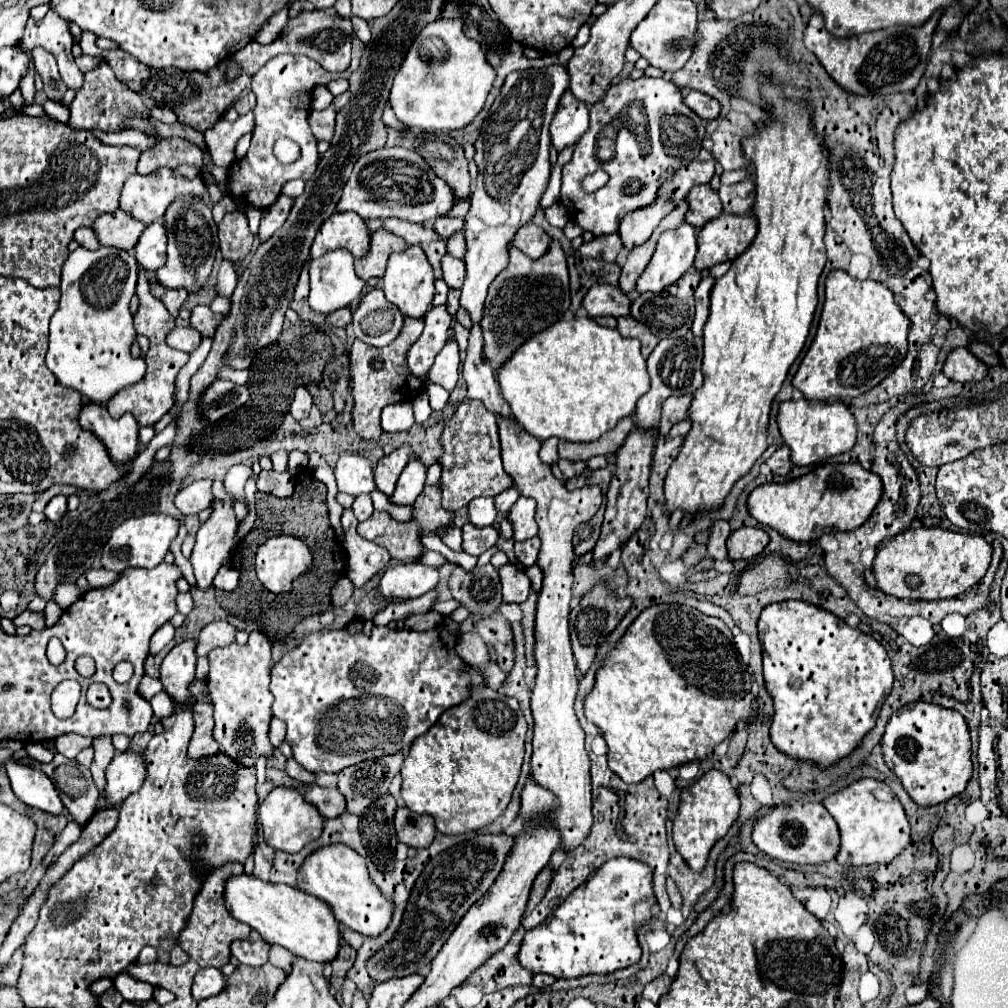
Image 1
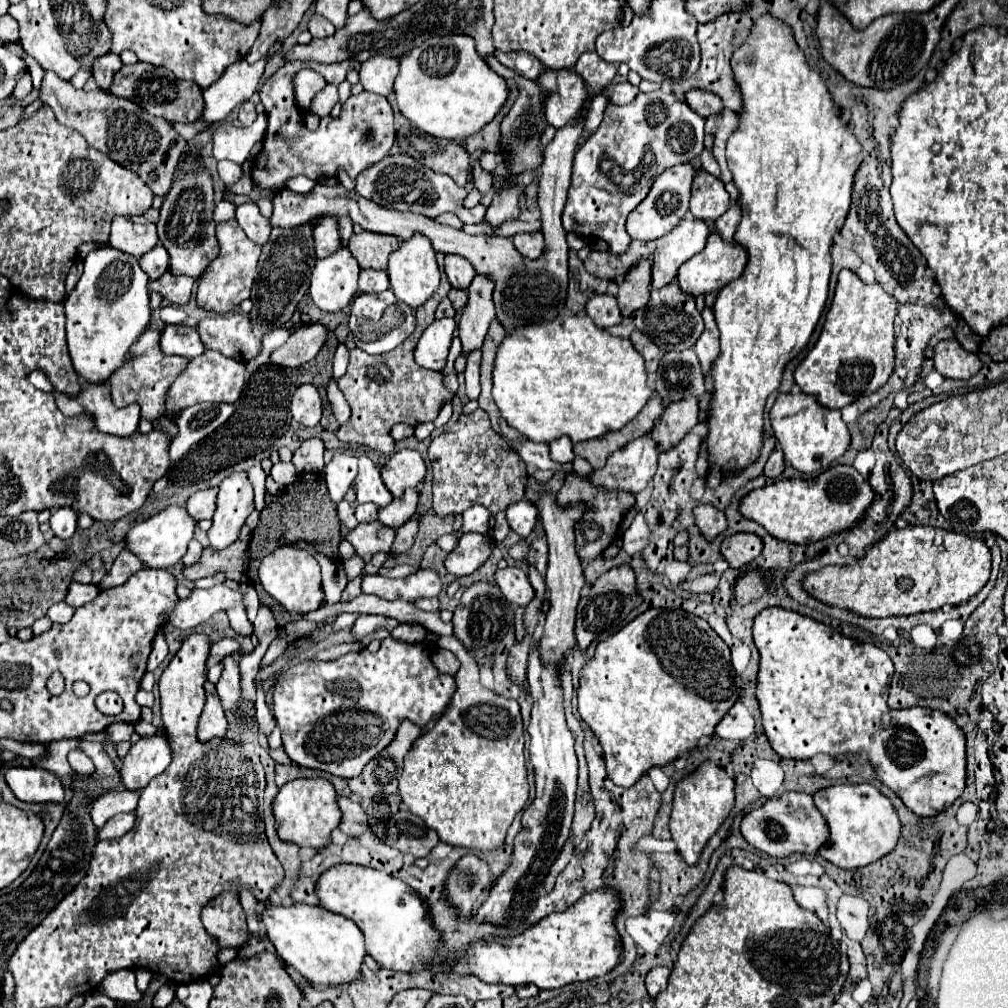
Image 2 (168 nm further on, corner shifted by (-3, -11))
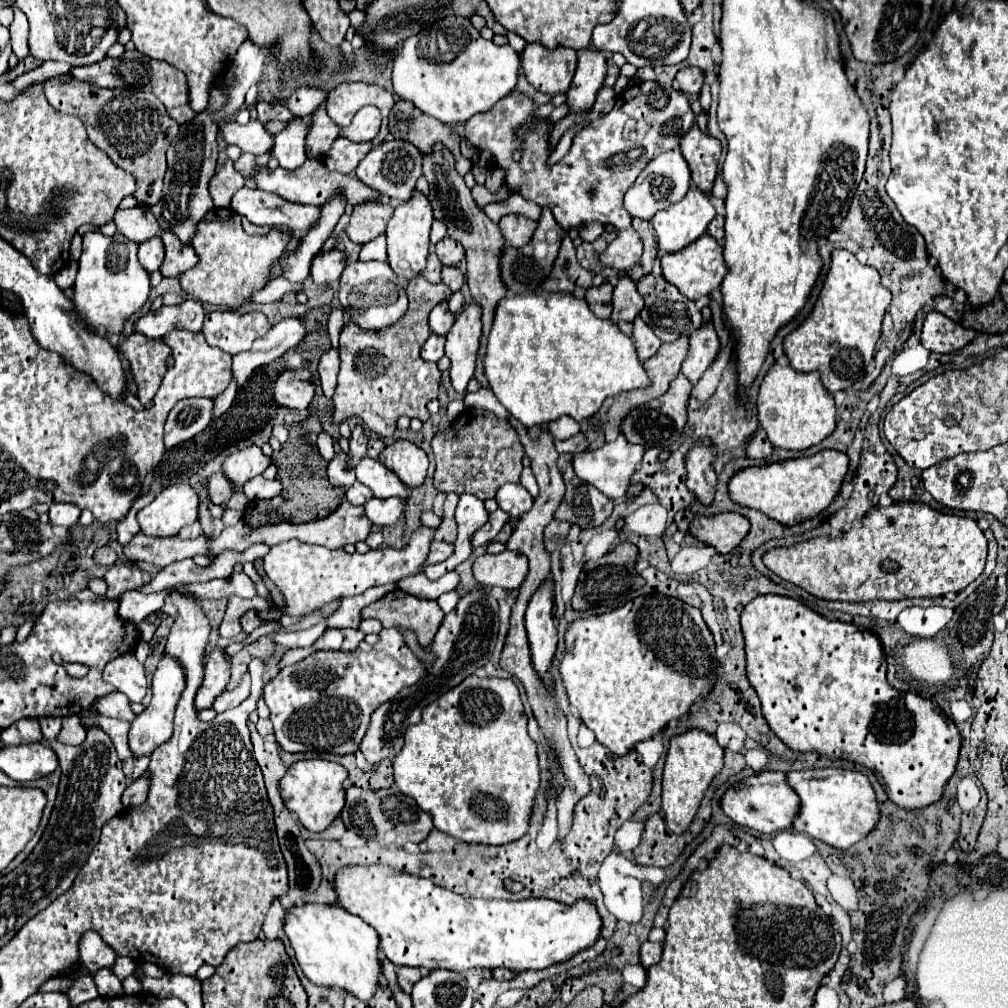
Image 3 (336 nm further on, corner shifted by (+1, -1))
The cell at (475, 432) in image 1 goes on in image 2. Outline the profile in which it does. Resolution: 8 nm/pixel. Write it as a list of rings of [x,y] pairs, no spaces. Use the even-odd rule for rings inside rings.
[[[477,409],[469,415],[461,415],[455,425],[451,425],[439,437],[435,437],[429,445],[429,459],[433,465],[433,509],[439,517],[463,513],[465,509],[469,509],[477,503],[487,507],[495,515],[499,511],[505,511],[507,505],[521,501],[525,487],[529,483],[529,475],[527,475],[523,459],[519,459],[519,455],[515,455],[515,451],[511,451],[509,443],[503,441],[491,429],[489,415],[483,413],[481,409]]]

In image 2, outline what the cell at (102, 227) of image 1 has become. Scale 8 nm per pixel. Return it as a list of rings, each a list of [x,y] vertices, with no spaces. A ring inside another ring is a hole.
[[[119,215],[113,219],[109,243],[111,243],[111,247],[125,251],[139,259],[143,253],[151,251],[159,243],[155,223],[145,219],[143,215],[137,215],[137,217]]]

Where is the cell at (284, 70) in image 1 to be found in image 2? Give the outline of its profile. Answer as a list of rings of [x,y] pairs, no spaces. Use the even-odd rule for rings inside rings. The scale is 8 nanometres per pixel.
[[[291,61],[267,79],[267,83],[261,87],[261,103],[265,105],[269,127],[265,135],[265,145],[257,161],[253,163],[253,183],[259,187],[281,191],[287,179],[295,175],[307,175],[309,179],[317,181],[321,177],[331,177],[331,175],[335,177],[339,169],[344,170],[351,179],[357,179],[361,171],[379,163],[393,147],[393,141],[395,141],[393,109],[385,97],[375,95],[375,93],[351,95],[345,101],[339,117],[325,117],[315,131],[309,131],[303,125],[303,119],[299,115],[301,109],[293,103],[293,85],[291,85],[295,71],[305,69],[305,67],[321,73],[327,83],[339,85],[341,81],[345,81],[347,69],[349,67],[359,69],[361,63],[349,61],[349,63],[325,65],[325,63],[315,63],[315,61],[309,61],[309,63]],[[365,131],[375,133],[373,139],[367,143],[363,141]]]

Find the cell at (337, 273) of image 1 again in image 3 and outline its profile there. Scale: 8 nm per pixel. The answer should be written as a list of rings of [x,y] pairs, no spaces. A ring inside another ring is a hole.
[[[341,249],[319,251],[311,263],[311,277],[315,285],[331,285],[339,281],[343,269],[347,265],[347,253]]]

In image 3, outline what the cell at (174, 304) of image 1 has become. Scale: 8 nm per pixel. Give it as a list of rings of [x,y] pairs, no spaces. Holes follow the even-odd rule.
[[[163,233],[161,239],[165,243],[165,261],[159,269],[163,277],[177,279],[179,273],[185,273],[187,269],[195,267],[197,257],[195,257],[195,251],[191,249],[191,245],[181,245],[181,241],[177,241],[177,237],[173,233]]]

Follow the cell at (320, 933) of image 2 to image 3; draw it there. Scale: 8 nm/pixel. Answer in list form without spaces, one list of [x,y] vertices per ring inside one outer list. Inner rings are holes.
[[[305,903],[287,911],[283,931],[289,937],[295,959],[309,981],[323,987],[341,987],[363,1001],[375,993],[381,969],[379,937],[367,923],[361,921],[361,917],[351,915],[341,905]]]

